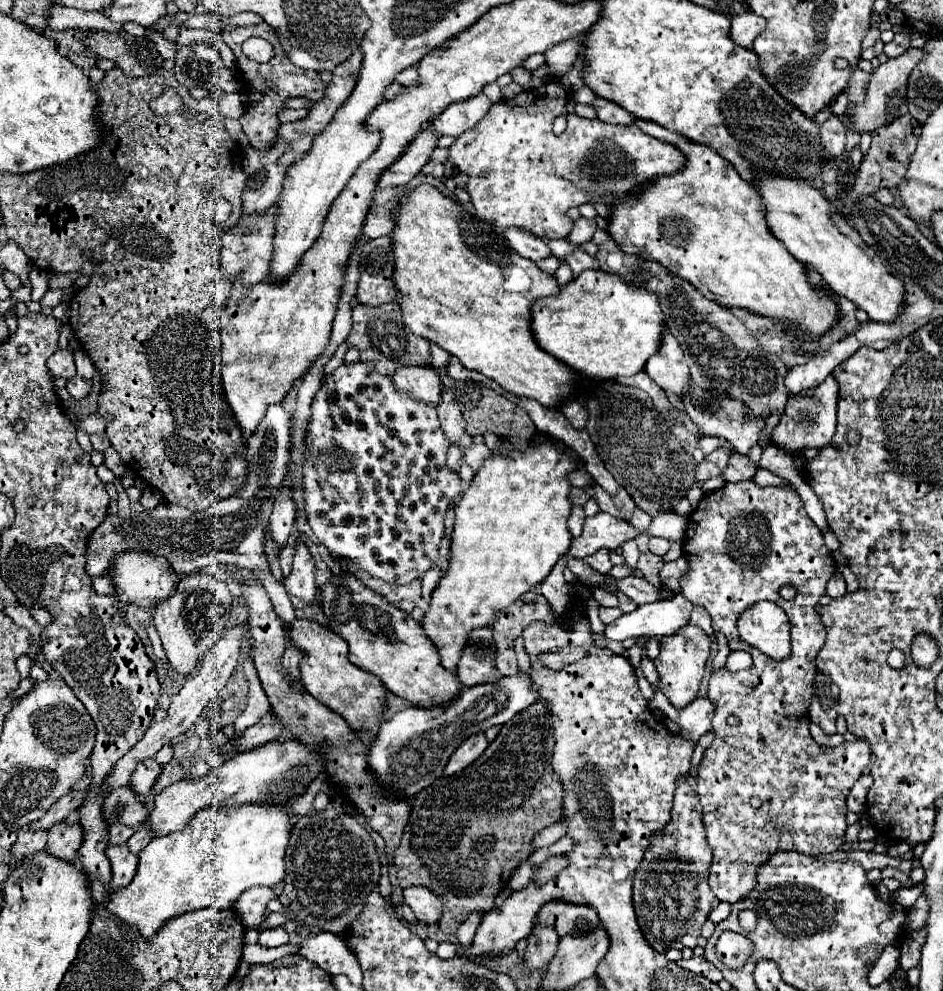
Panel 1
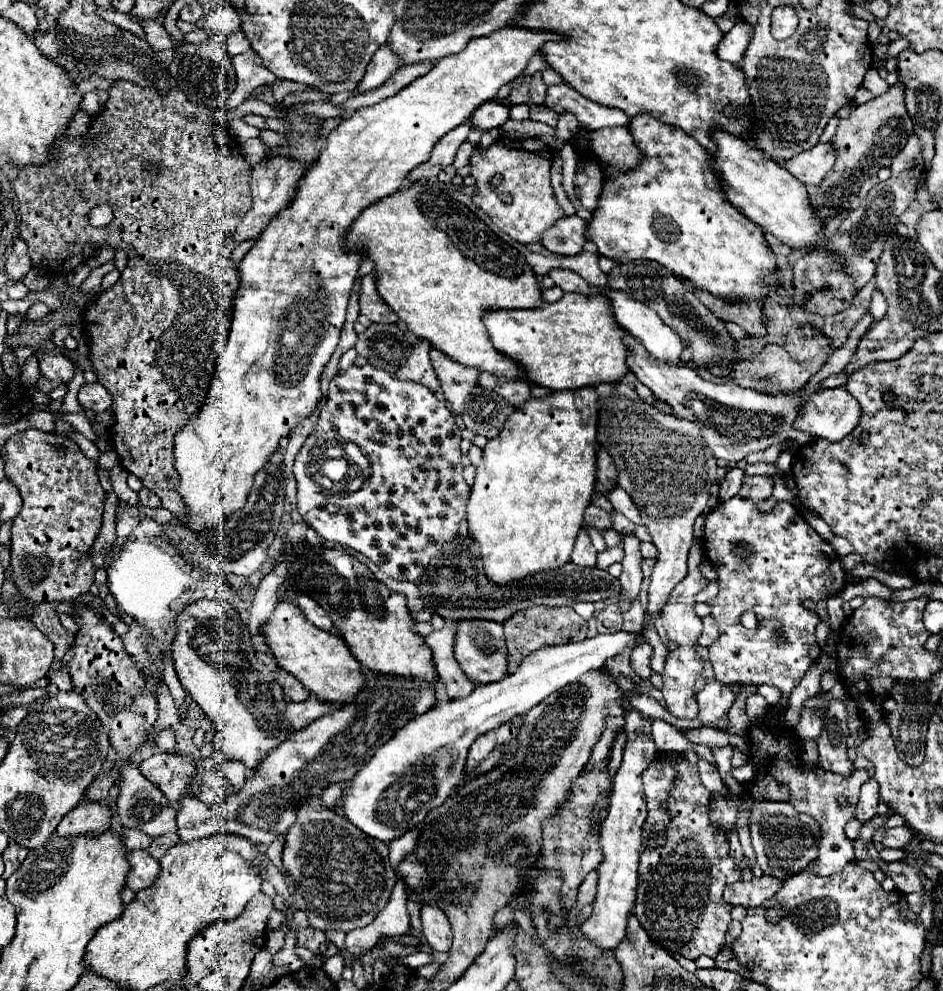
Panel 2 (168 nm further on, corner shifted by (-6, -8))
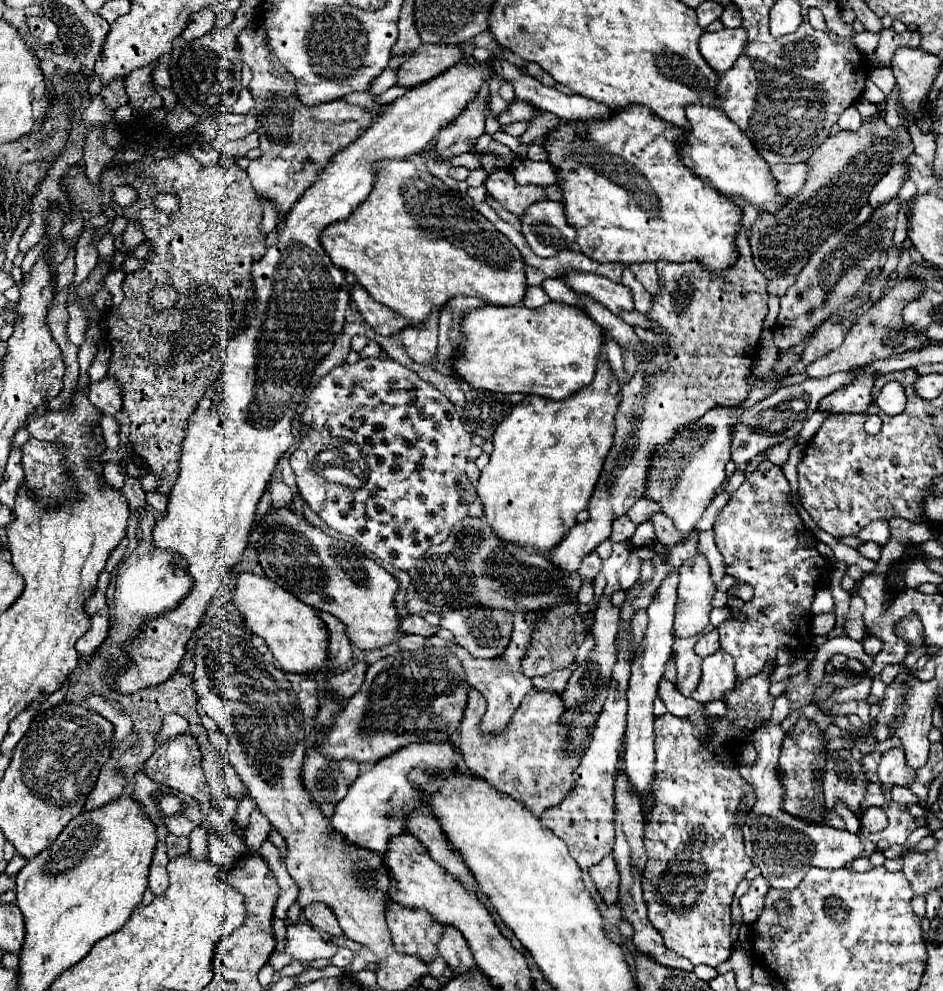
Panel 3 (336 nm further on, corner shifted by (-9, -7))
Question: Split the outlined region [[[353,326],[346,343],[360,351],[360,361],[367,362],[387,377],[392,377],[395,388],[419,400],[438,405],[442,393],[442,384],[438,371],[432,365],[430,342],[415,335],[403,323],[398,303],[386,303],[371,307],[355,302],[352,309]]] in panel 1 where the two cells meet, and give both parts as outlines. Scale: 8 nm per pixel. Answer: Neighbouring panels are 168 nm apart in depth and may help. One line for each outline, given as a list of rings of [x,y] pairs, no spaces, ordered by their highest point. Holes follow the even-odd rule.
[[[355,302],[352,309],[353,326],[346,343],[360,351],[360,361],[367,362],[387,377],[392,377],[395,370],[405,365],[425,366],[431,361],[430,342],[415,335],[403,323],[398,303],[386,303],[379,307],[371,307]]]
[[[405,365],[395,370],[392,381],[398,391],[419,400],[438,405],[442,393],[442,384],[438,371],[432,365]]]

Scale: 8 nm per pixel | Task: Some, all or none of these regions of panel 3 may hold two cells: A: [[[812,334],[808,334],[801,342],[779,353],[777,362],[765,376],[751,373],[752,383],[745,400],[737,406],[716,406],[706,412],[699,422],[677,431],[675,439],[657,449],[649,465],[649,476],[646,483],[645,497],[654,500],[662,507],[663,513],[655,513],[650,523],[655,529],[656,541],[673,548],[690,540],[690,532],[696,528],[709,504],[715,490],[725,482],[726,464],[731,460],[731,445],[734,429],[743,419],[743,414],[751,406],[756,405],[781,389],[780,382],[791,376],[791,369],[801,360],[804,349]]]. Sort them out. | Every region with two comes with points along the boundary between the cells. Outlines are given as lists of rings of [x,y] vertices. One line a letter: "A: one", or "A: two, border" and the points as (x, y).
A: two, border (663, 514), (670, 518), (672, 524), (680, 532), (688, 533)

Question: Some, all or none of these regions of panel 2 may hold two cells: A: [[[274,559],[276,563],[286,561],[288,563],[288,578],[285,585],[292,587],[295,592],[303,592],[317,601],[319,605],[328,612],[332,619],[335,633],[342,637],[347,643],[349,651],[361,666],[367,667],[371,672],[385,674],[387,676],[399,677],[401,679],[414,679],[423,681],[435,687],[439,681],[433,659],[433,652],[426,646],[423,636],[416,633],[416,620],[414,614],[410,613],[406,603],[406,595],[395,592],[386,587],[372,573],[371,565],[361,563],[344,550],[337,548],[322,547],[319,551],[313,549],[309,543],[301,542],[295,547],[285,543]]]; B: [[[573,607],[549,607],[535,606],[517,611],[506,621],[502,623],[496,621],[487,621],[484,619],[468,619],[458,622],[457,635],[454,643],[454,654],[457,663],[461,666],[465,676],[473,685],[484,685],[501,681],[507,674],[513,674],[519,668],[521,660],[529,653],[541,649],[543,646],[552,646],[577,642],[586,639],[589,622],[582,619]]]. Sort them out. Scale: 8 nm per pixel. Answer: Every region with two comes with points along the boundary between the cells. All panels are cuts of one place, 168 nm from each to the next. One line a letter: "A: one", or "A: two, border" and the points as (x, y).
A: one
B: two, border (502, 624), (507, 649), (508, 673)

